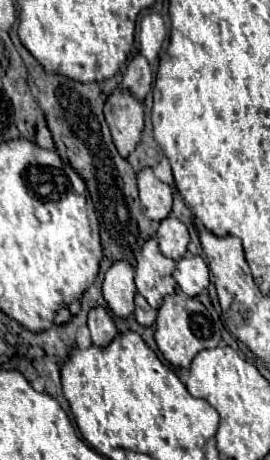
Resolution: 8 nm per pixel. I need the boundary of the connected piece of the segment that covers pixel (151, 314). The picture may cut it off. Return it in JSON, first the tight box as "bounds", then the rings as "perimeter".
{"bounds":[134,294,158,326],"perimeter":[[[136,294],[136,296],[134,296],[134,304],[136,304],[134,318],[138,320],[138,324],[142,324],[142,326],[152,326],[152,324],[156,322],[158,312],[146,302],[146,298],[144,298],[142,294]]]}

